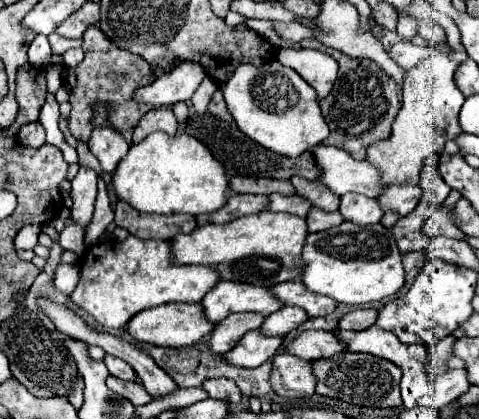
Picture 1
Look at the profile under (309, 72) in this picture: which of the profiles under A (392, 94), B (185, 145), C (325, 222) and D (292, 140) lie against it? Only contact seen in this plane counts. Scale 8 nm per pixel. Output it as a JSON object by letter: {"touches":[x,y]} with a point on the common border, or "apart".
{"A":{"touches":[334,59]},"B":"apart","C":"apart","D":{"touches":[299,76]}}

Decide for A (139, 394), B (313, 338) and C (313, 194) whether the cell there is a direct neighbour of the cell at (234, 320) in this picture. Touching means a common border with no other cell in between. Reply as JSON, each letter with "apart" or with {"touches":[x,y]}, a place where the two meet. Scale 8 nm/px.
{"A":"apart","B":"apart","C":"apart"}

